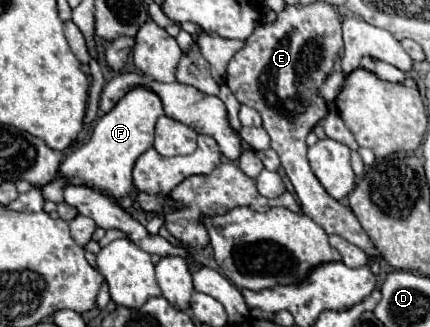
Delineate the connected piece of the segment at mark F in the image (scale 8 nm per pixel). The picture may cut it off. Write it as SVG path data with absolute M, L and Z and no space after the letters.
M145 87L131 89L109 113L95 121L89 139L61 161L59 177L65 181L65 185L97 187L99 191L117 199L117 203L123 205L125 209L131 207L133 203L131 171L137 157L145 153L149 147L153 147L153 127L161 115L163 103L153 91Z

